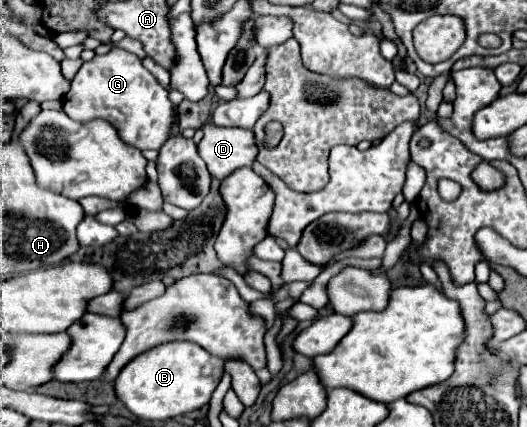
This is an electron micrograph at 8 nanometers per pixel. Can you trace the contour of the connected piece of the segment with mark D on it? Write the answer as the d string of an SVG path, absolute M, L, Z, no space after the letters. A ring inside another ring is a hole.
M204 124L204 138L198 144L198 154L206 162L212 178L224 180L242 166L252 166L258 148L254 134L242 128L214 128Z

